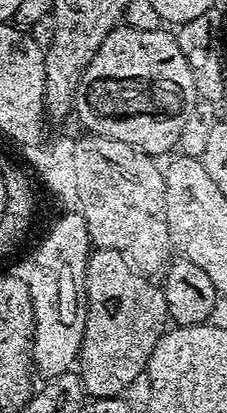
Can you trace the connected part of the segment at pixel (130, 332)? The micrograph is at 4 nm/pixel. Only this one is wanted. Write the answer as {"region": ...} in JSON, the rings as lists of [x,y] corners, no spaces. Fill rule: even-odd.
{"region":[[[96,248],[88,257],[84,295],[88,313],[78,357],[80,380],[89,397],[120,396],[145,375],[158,338],[170,327],[164,289],[137,271],[118,250]]]}

